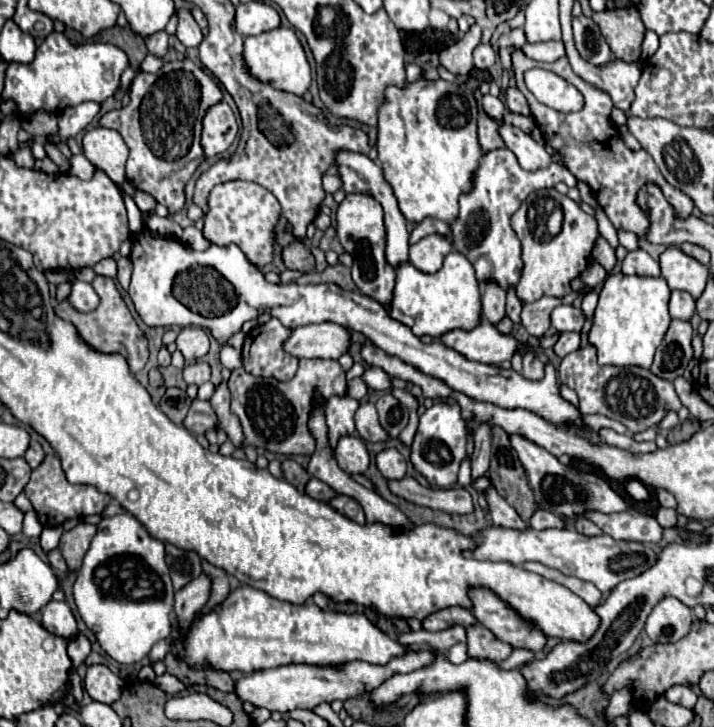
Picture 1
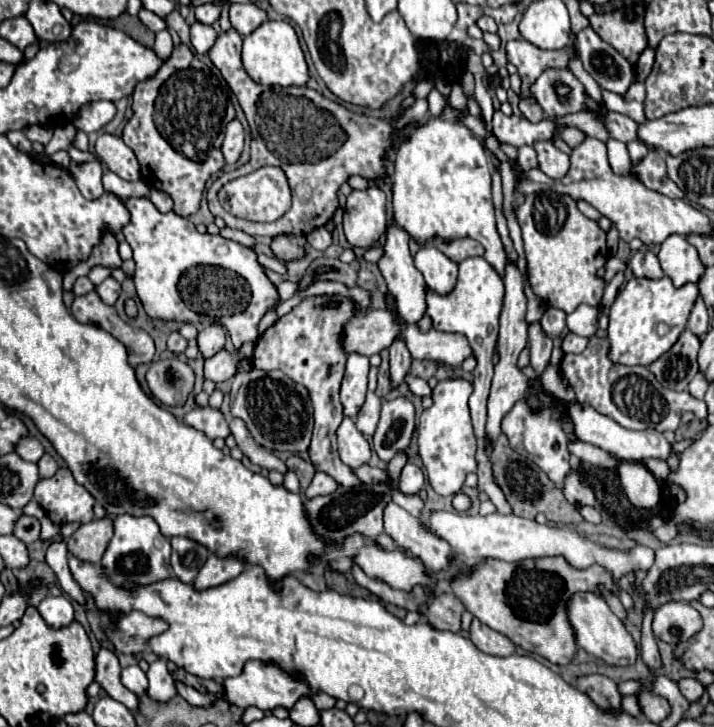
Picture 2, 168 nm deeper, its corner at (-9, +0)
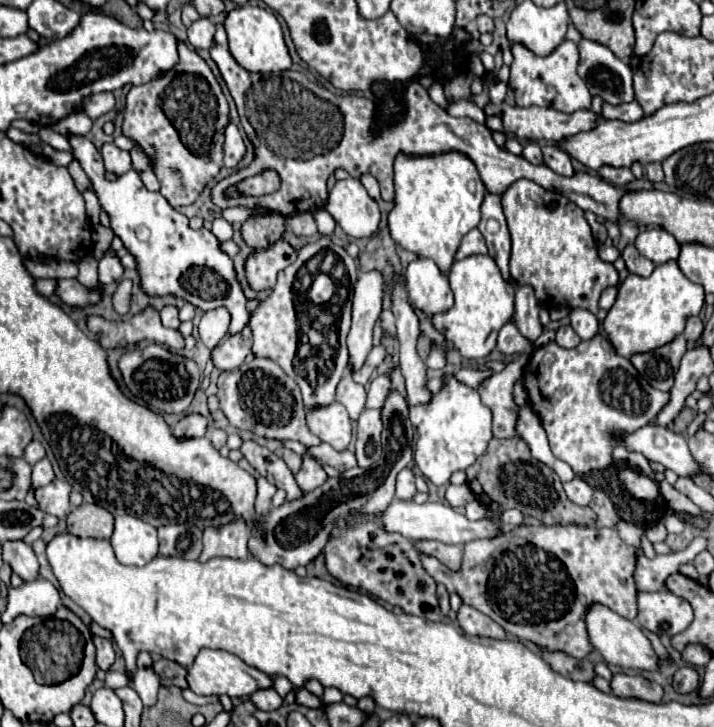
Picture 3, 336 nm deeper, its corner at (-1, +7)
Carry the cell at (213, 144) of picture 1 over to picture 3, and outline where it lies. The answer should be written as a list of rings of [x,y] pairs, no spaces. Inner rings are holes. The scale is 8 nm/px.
[[[233,122],[227,124],[225,128],[225,142],[223,142],[223,164],[227,168],[235,166],[245,154],[245,144],[243,144],[243,138],[237,130],[237,126]]]

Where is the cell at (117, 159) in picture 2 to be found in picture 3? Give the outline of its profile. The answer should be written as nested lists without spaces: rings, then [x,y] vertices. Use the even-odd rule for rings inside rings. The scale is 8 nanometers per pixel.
[[[103,144],[101,148],[101,156],[105,160],[105,170],[107,172],[115,172],[117,176],[129,172],[133,166],[131,166],[131,154],[117,148],[115,144]]]

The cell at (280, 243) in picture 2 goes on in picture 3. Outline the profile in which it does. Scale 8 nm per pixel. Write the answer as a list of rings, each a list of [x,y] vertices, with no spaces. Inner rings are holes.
[[[259,214],[259,216],[251,216],[243,224],[243,240],[255,250],[265,250],[277,240],[281,240],[285,230],[287,230],[287,222],[283,216]]]

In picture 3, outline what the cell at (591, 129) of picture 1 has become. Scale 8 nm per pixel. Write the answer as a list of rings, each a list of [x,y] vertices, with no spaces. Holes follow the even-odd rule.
[[[649,162],[649,164],[645,166],[645,176],[647,176],[651,182],[661,182],[661,180],[663,180],[661,162]]]

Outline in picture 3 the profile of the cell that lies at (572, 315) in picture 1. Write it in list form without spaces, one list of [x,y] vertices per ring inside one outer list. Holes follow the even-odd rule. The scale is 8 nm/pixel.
[[[571,308],[569,310],[569,320],[571,320],[571,328],[579,334],[581,340],[589,340],[591,336],[597,334],[599,322],[597,322],[595,314],[587,312],[585,308]]]

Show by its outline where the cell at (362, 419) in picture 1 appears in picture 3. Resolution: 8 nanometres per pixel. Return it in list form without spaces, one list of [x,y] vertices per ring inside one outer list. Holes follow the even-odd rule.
[[[343,376],[339,386],[337,386],[337,402],[341,402],[347,408],[347,414],[351,420],[357,420],[359,414],[365,408],[367,400],[367,390],[361,384],[355,384],[351,376]]]

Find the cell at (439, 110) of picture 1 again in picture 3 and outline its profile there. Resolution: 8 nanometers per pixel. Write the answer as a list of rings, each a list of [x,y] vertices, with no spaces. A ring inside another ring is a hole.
[[[451,150],[431,156],[411,156],[399,152],[395,158],[395,200],[393,210],[388,215],[391,238],[405,250],[431,258],[441,272],[449,272],[449,250],[455,250],[459,246],[459,240],[463,238],[463,232],[469,230],[469,226],[477,226],[481,222],[481,204],[485,200],[485,194],[487,190],[479,178],[475,162],[463,152]]]

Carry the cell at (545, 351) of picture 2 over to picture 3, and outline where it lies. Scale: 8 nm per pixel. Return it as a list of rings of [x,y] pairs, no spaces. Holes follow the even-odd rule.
[[[517,286],[515,290],[515,324],[529,342],[535,342],[543,332],[539,322],[539,302],[527,286]]]

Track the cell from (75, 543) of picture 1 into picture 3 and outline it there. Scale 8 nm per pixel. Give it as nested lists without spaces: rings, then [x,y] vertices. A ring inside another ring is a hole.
[[[83,502],[67,516],[67,530],[77,538],[109,540],[113,532],[113,516],[97,504]]]

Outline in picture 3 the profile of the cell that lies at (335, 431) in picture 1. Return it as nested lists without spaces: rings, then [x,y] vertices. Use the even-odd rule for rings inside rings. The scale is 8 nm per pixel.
[[[359,272],[353,290],[353,320],[347,336],[351,370],[359,370],[365,364],[369,350],[373,348],[373,326],[381,312],[383,282],[379,272]]]

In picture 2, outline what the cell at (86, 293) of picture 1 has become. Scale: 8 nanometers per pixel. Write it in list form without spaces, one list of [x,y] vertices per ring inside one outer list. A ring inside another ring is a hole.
[[[107,277],[99,287],[95,287],[95,291],[101,295],[101,299],[107,303],[107,305],[113,305],[121,293],[121,283],[115,281],[113,277]]]

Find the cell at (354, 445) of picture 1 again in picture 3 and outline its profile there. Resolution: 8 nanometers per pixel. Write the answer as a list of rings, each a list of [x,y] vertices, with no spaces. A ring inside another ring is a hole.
[[[335,402],[327,408],[317,408],[307,412],[309,430],[321,438],[321,442],[329,444],[335,450],[347,450],[353,438],[353,426],[345,412],[345,408]]]

